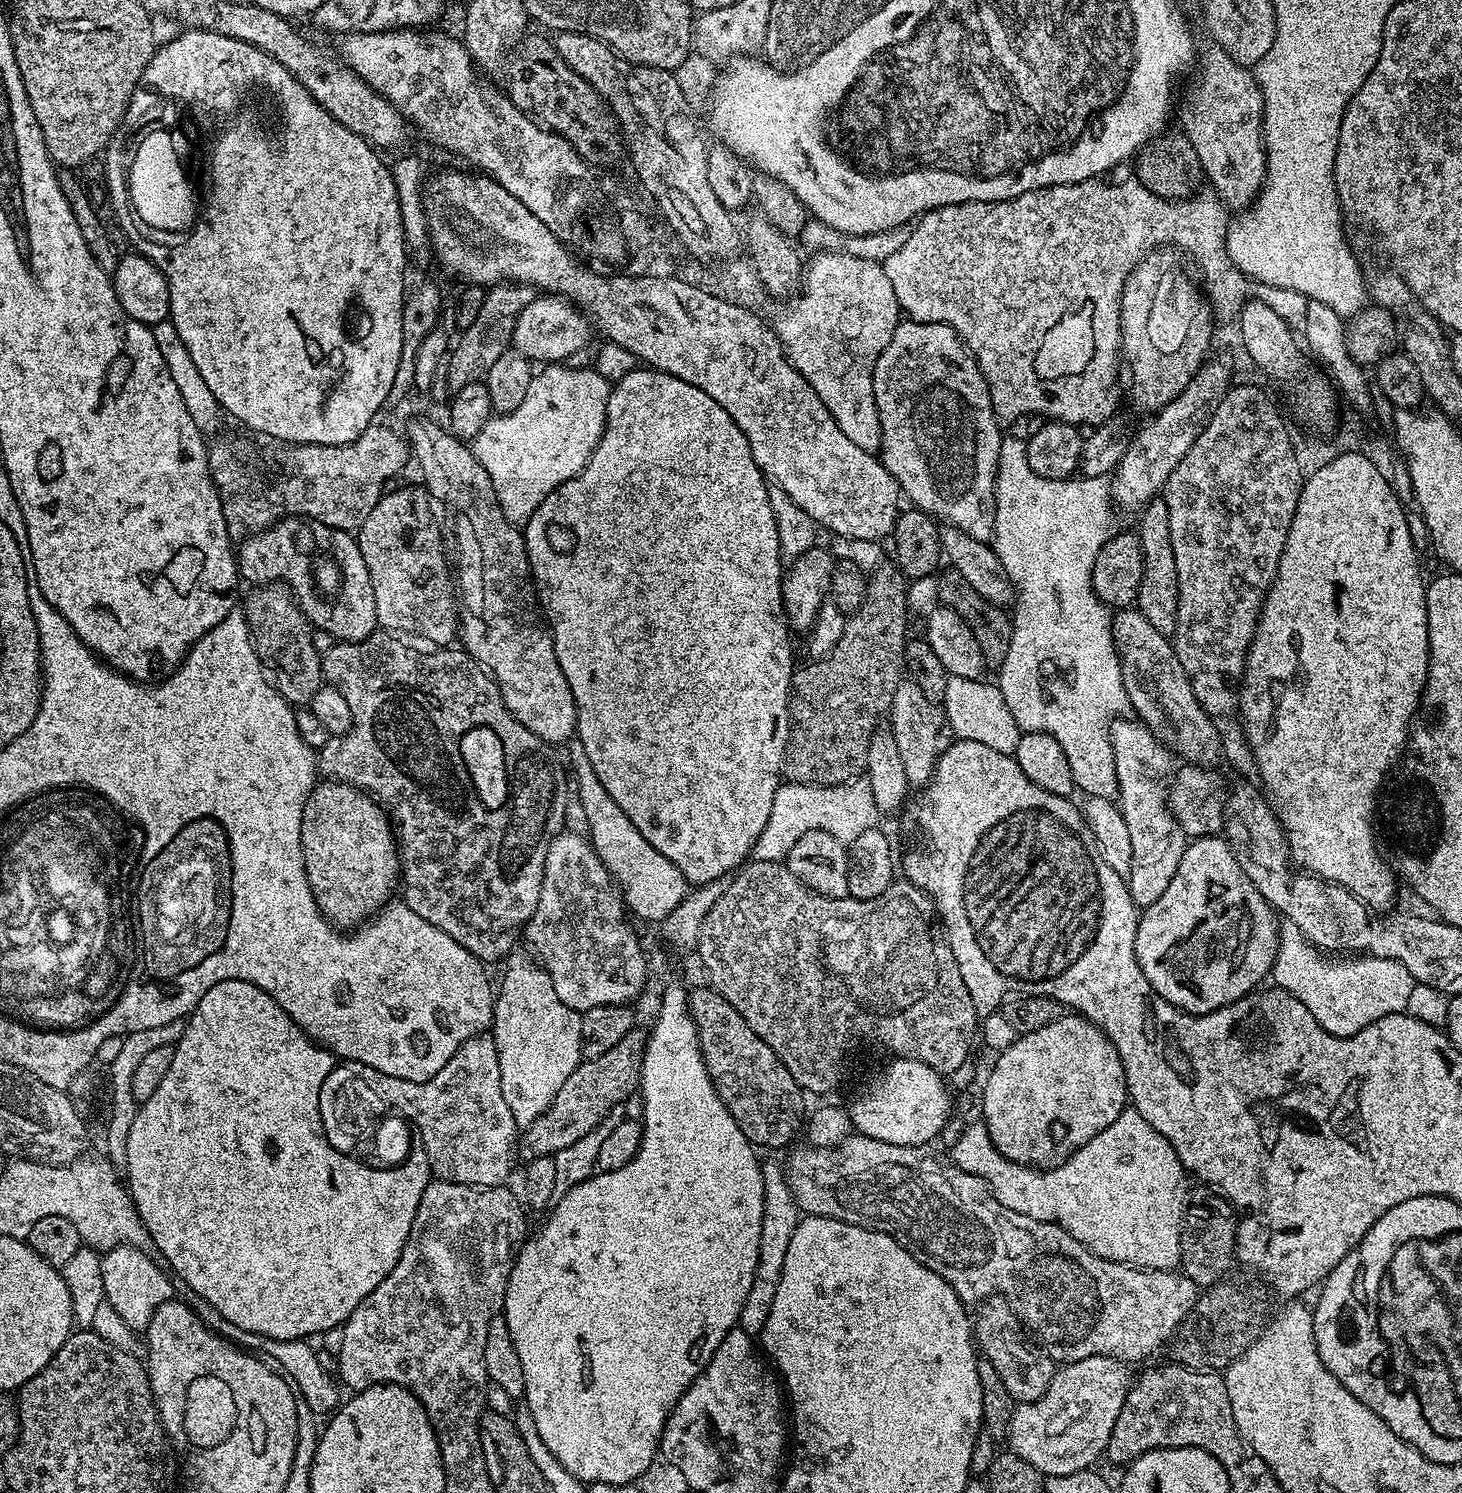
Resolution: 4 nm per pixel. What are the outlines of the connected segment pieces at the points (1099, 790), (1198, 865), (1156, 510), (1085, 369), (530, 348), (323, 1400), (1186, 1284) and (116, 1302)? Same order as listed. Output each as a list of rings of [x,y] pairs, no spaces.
[[[1005,435],[1000,441],[998,450],[998,466],[996,467],[996,509],[994,510],[994,530],[992,531],[991,545],[998,554],[1002,566],[1006,566],[1006,574],[1010,574],[1014,589],[1014,623],[1012,625],[1012,637],[1010,638],[1010,650],[1006,650],[1006,658],[998,669],[998,687],[1002,698],[1006,698],[1006,706],[1010,708],[1010,714],[1014,714],[1014,722],[1018,722],[1021,733],[1045,732],[1058,740],[1062,746],[1062,753],[1066,756],[1066,762],[1070,766],[1070,774],[1073,775],[1075,787],[1084,796],[1107,796],[1117,795],[1116,790],[1116,763],[1112,753],[1112,741],[1110,739],[1110,721],[1123,708],[1129,707],[1128,695],[1122,686],[1122,674],[1120,673],[1120,658],[1116,654],[1116,647],[1112,641],[1112,617],[1107,604],[1096,597],[1092,589],[1092,567],[1094,558],[1098,558],[1098,550],[1107,542],[1110,529],[1108,523],[1112,520],[1112,508],[1110,503],[1110,484],[1103,476],[1098,478],[1069,478],[1067,480],[1051,480],[1042,478],[1030,470],[1028,461],[1028,446],[1023,439],[1016,436]]]
[[[1219,835],[1202,836],[1193,839],[1185,847],[1182,862],[1178,862],[1178,870],[1174,870],[1174,878],[1170,878],[1170,886],[1166,886],[1166,890],[1162,890],[1162,898],[1158,898],[1158,902],[1154,902],[1149,908],[1143,909],[1142,915],[1137,919],[1136,957],[1140,963],[1142,974],[1163,1000],[1170,1002],[1182,1012],[1189,1012],[1192,1016],[1201,1016],[1227,1004],[1233,1004],[1235,1000],[1248,995],[1249,992],[1257,986],[1263,985],[1269,979],[1272,963],[1278,950],[1279,932],[1280,925],[1276,909],[1268,905],[1266,898],[1262,898],[1262,894],[1258,894],[1254,882],[1250,882],[1250,878],[1246,878],[1246,874],[1242,874],[1242,866],[1238,866],[1238,858],[1234,858],[1232,847],[1229,846],[1228,841]]]
[[[1162,498],[1143,505],[1138,535],[1142,546],[1142,586],[1136,595],[1135,607],[1162,635],[1171,637],[1178,622],[1178,562],[1174,562],[1174,546],[1170,542],[1170,510]]]
[[[1097,178],[1094,180],[1083,180],[1077,184],[1059,184],[1058,186],[1050,186],[1049,188],[1035,188],[1032,192],[1027,192],[1021,196],[1016,196],[1012,200],[971,200],[965,204],[951,204],[945,208],[935,208],[932,212],[926,212],[923,216],[915,221],[910,238],[894,254],[882,261],[886,278],[890,278],[890,286],[894,286],[894,294],[900,303],[901,313],[905,317],[918,321],[920,324],[949,324],[953,330],[958,333],[961,340],[964,342],[965,348],[972,353],[976,358],[976,365],[980,367],[980,373],[986,378],[988,389],[990,390],[990,398],[992,399],[992,408],[996,411],[996,419],[1000,422],[1004,420],[1016,420],[1019,416],[1044,416],[1040,418],[1051,418],[1053,421],[1062,424],[1075,424],[1077,426],[1095,426],[1103,424],[1104,421],[1113,419],[1117,415],[1116,412],[1116,392],[1112,387],[1116,384],[1116,363],[1119,365],[1122,360],[1122,345],[1120,343],[1120,295],[1124,289],[1124,283],[1129,274],[1134,270],[1134,266],[1138,266],[1138,262],[1143,260],[1145,256],[1155,253],[1155,248],[1160,248],[1163,244],[1170,244],[1177,249],[1181,244],[1196,244],[1196,240],[1200,240],[1200,236],[1212,236],[1212,240],[1208,240],[1208,244],[1224,244],[1224,235],[1228,233],[1228,221],[1230,219],[1229,209],[1225,208],[1215,195],[1197,194],[1188,200],[1163,200],[1154,195],[1150,190],[1146,190],[1146,186],[1142,186],[1140,181],[1135,178],[1129,178],[1125,184],[1103,184],[1103,179]]]
[[[536,294],[532,301],[518,314],[512,331],[511,347],[533,362],[568,362],[575,352],[580,352],[594,336],[594,328],[587,316],[559,294]]]
[[[210,1310],[208,1314],[209,1325],[216,1329],[221,1335],[231,1338],[239,1347],[245,1351],[260,1353],[266,1357],[273,1365],[276,1365],[281,1373],[295,1386],[300,1398],[310,1406],[310,1410],[315,1416],[322,1414],[329,1415],[334,1412],[339,1405],[338,1390],[331,1378],[333,1376],[329,1369],[322,1367],[319,1353],[307,1345],[304,1340],[278,1340],[268,1339],[258,1334],[250,1334],[249,1331],[242,1331],[240,1327],[234,1327],[232,1323],[226,1322],[217,1311]]]
[[[859,1134],[848,1136],[837,1147],[805,1147],[794,1149],[788,1156],[788,1164],[786,1163],[788,1185],[801,1213],[809,1216],[829,1216],[835,1220],[857,1224],[863,1228],[873,1228],[876,1232],[894,1238],[904,1246],[907,1252],[914,1254],[914,1258],[918,1258],[918,1262],[922,1262],[922,1266],[934,1270],[934,1274],[941,1276],[956,1291],[958,1298],[964,1301],[965,1305],[976,1306],[999,1294],[1011,1304],[1025,1329],[1034,1337],[1035,1343],[1043,1348],[1045,1354],[1053,1362],[1072,1364],[1075,1360],[1091,1356],[1109,1356],[1125,1362],[1144,1360],[1151,1352],[1159,1350],[1160,1343],[1164,1339],[1165,1343],[1175,1333],[1176,1329],[1180,1327],[1180,1323],[1187,1318],[1190,1309],[1196,1305],[1198,1286],[1183,1272],[1163,1268],[1142,1268],[1130,1264],[1120,1264],[1116,1260],[1103,1260],[1102,1257],[1095,1256],[1091,1248],[1087,1248],[1085,1244],[1075,1240],[1066,1229],[1059,1228],[1056,1224],[1047,1224],[1045,1220],[1026,1218],[1026,1214],[1018,1214],[1018,1210],[1010,1210],[1006,1206],[1002,1206],[1002,1202],[998,1202],[998,1198],[994,1198],[992,1189],[988,1187],[988,1182],[981,1176],[970,1174],[966,1170],[956,1167],[947,1159],[939,1160],[934,1153],[928,1152],[932,1150],[927,1147],[891,1144]]]
[[[120,1245],[107,1249],[100,1259],[105,1301],[114,1306],[122,1320],[135,1332],[147,1331],[154,1310],[173,1299],[175,1295],[171,1277],[154,1258],[153,1261],[150,1257],[149,1253],[142,1252],[136,1247]]]

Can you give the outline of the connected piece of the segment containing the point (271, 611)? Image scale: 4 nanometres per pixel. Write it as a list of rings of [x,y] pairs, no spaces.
[[[280,584],[256,586],[251,589],[248,601],[242,604],[242,611],[248,619],[248,629],[256,646],[256,653],[272,685],[289,704],[293,706],[311,705],[314,694],[322,686],[322,653],[311,642],[313,629],[304,611],[296,605],[293,589]]]

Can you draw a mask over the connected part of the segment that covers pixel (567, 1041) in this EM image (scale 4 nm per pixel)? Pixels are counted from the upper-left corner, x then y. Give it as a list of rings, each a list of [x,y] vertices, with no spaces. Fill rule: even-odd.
[[[528,958],[511,960],[507,961],[508,968],[494,996],[490,1035],[494,1038],[498,1050],[498,1074],[502,1074],[502,1098],[506,1098],[510,1114],[514,1114],[517,1129],[523,1130],[530,1127],[548,1109],[550,1102],[554,1102],[558,1090],[562,1090],[566,1078],[570,1078],[570,1074],[574,1074],[574,1070],[582,1063],[580,1055],[582,1022],[581,1013],[566,1006],[566,1002],[562,1002],[562,998],[554,994],[552,977],[540,964]]]

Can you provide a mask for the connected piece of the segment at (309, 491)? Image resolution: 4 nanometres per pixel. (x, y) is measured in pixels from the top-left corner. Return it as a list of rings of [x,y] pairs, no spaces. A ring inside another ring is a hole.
[[[373,423],[354,442],[340,446],[321,444],[297,444],[289,447],[280,456],[284,469],[276,477],[267,476],[250,457],[244,456],[244,448],[232,436],[220,434],[208,444],[208,465],[214,486],[222,502],[222,514],[226,518],[228,535],[240,538],[246,530],[267,530],[271,524],[289,518],[317,520],[331,528],[355,533],[366,522],[370,510],[380,501],[387,480],[392,480],[410,460],[410,444],[401,433],[395,432],[383,423]]]

